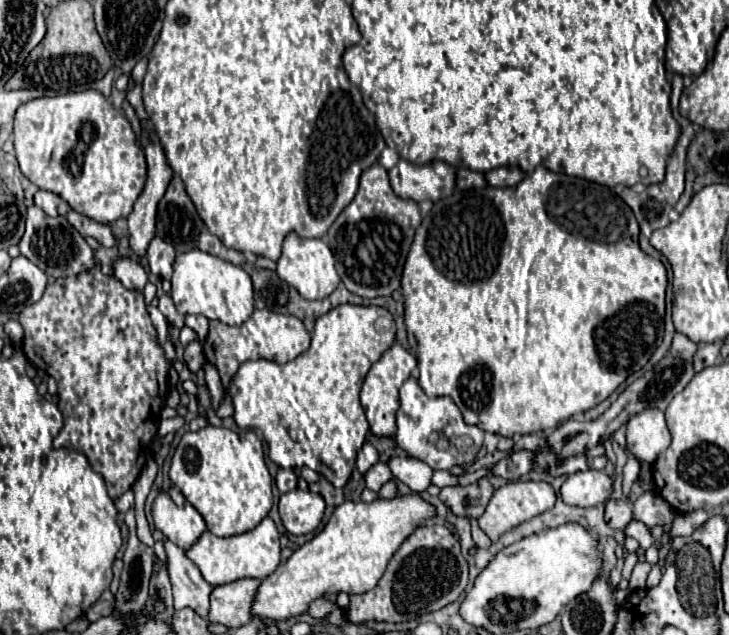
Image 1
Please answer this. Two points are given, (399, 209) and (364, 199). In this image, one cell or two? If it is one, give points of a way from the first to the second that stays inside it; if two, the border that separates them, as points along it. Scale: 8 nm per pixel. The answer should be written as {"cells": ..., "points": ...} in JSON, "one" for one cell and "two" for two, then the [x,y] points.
{"cells":"one","points":[[377,213]]}

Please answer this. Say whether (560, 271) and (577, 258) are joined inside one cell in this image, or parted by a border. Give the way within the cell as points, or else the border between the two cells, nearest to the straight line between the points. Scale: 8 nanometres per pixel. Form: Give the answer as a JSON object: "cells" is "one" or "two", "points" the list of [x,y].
{"cells":"one","points":[[566,262]]}

